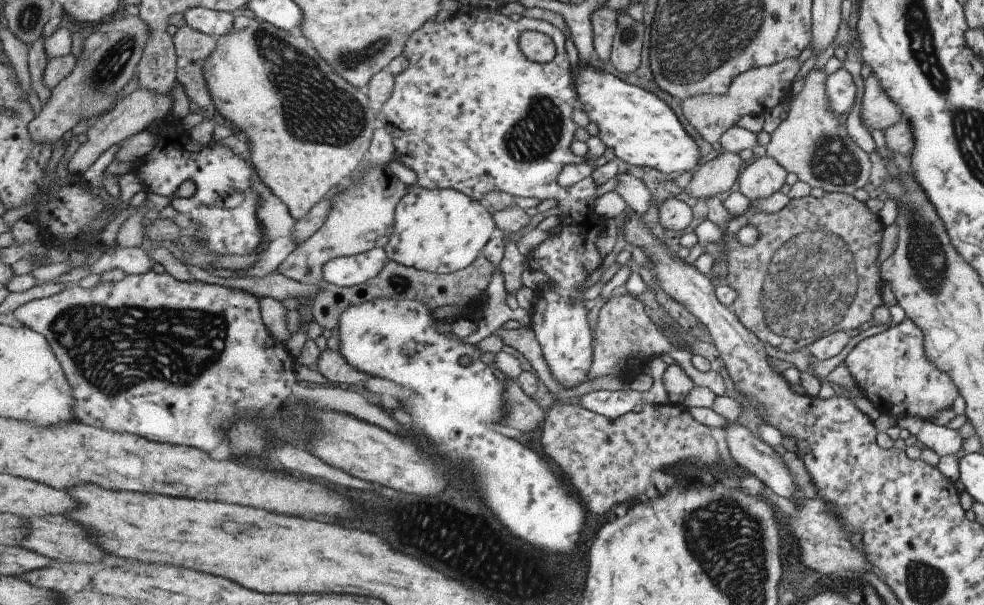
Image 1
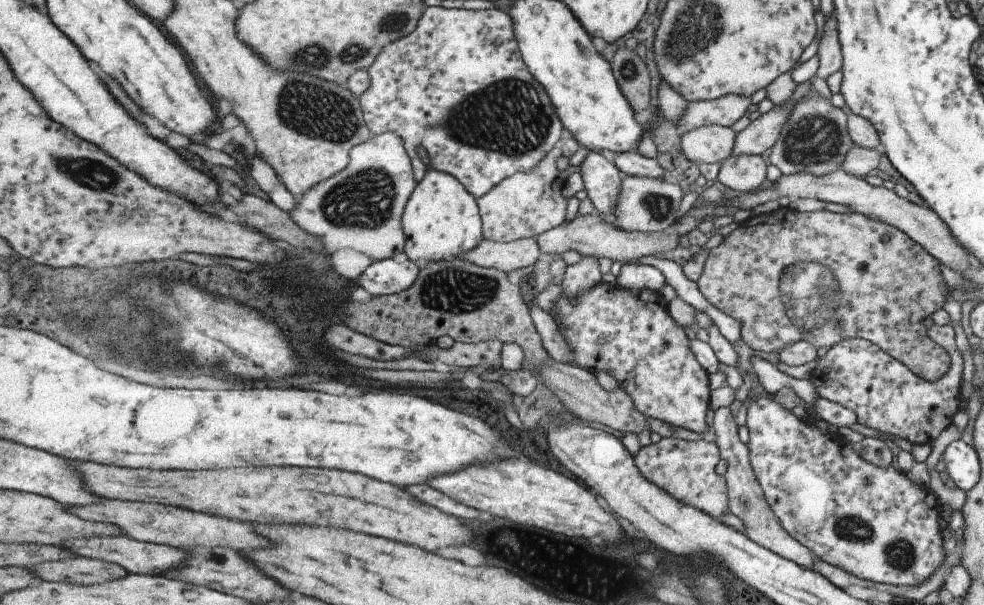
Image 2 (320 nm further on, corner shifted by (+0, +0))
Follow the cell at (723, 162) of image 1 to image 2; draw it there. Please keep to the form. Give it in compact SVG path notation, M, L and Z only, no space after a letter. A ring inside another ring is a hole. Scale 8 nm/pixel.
M807 79L795 85L793 94L784 104L773 105L769 111L753 115L749 124L735 134L731 155L734 158L737 155L759 155L771 147L794 105L813 92L811 79Z

